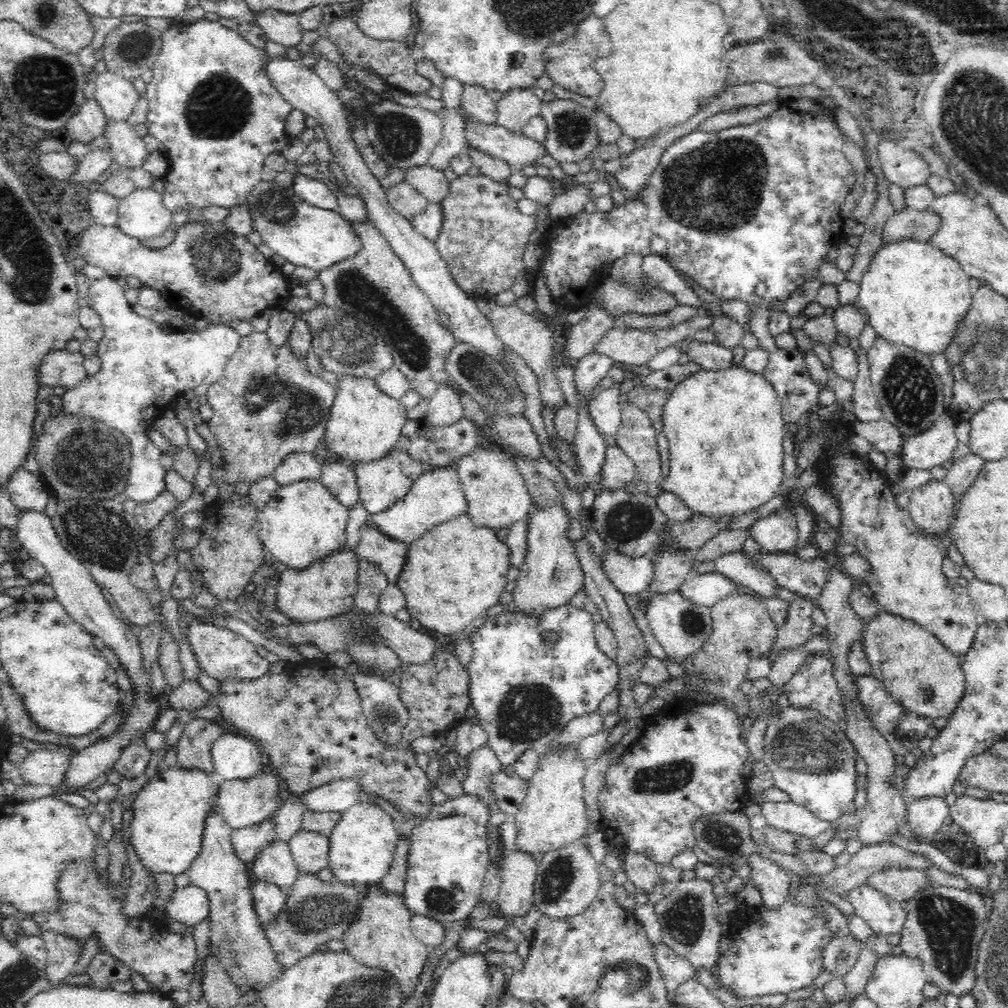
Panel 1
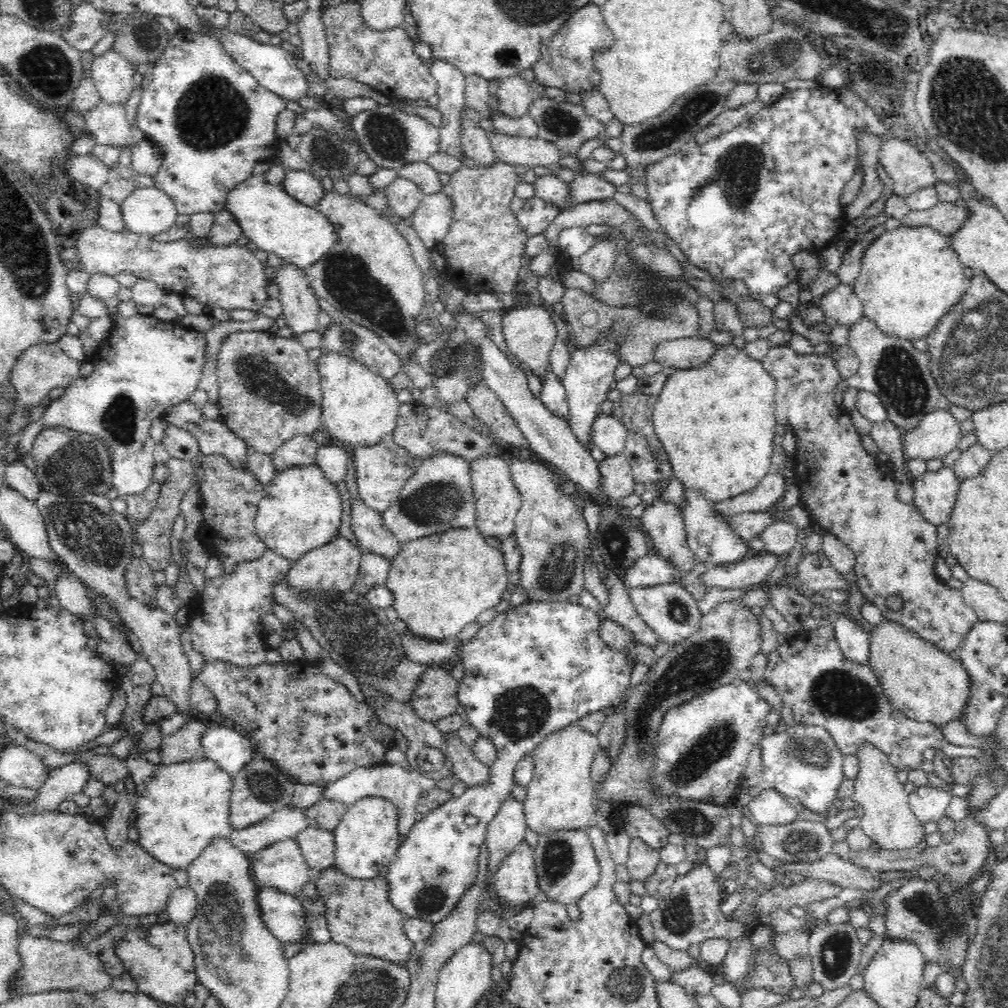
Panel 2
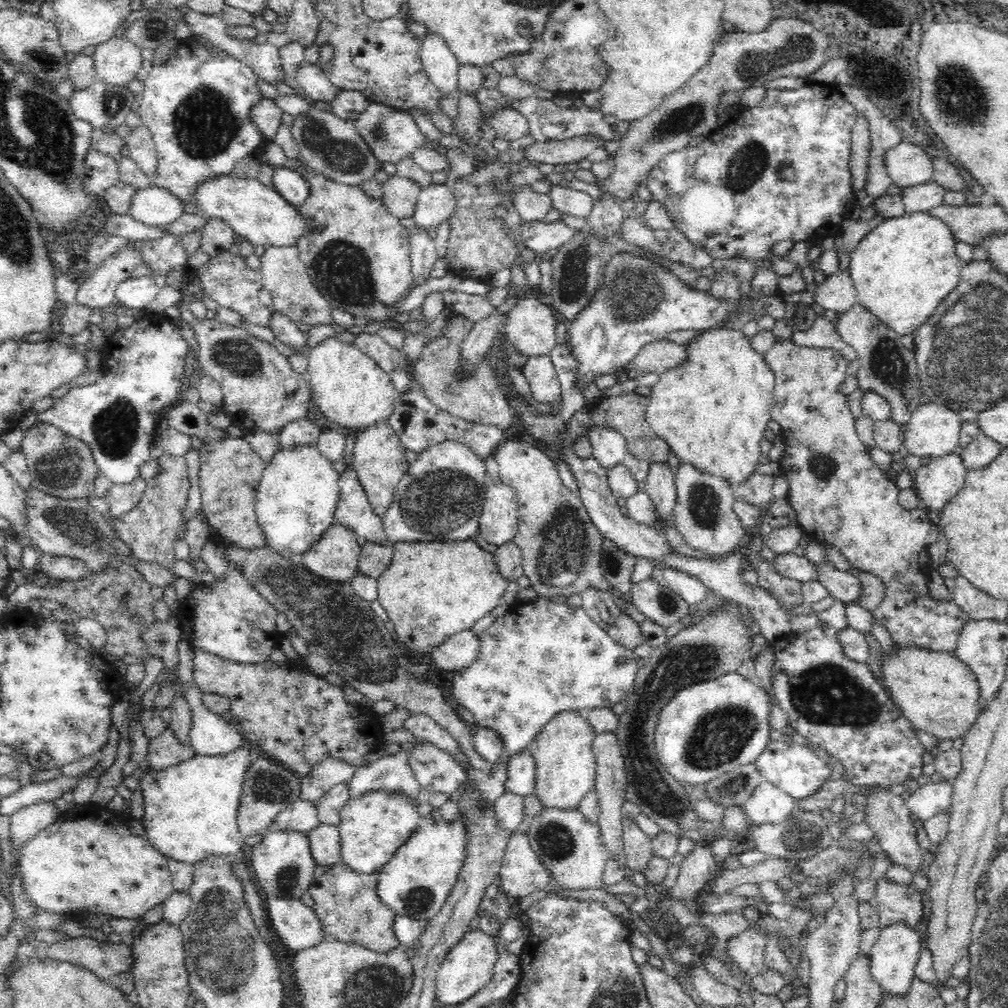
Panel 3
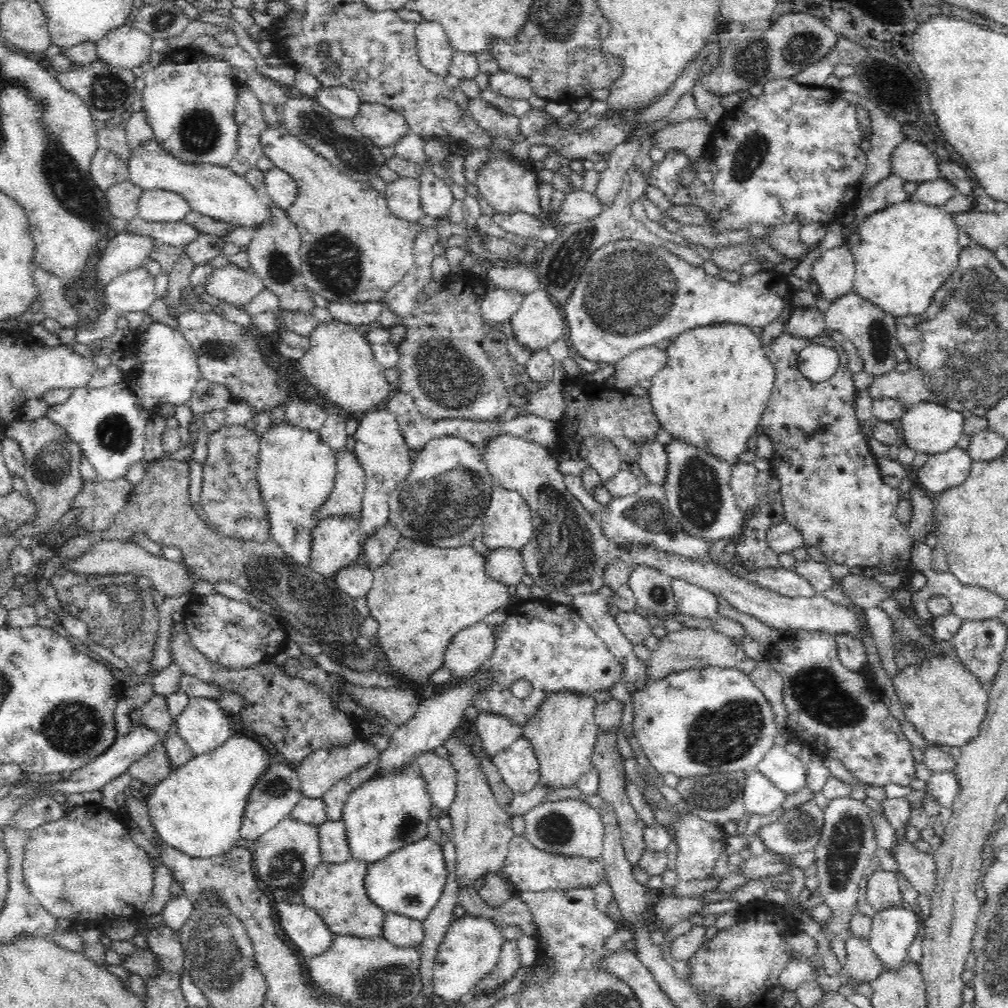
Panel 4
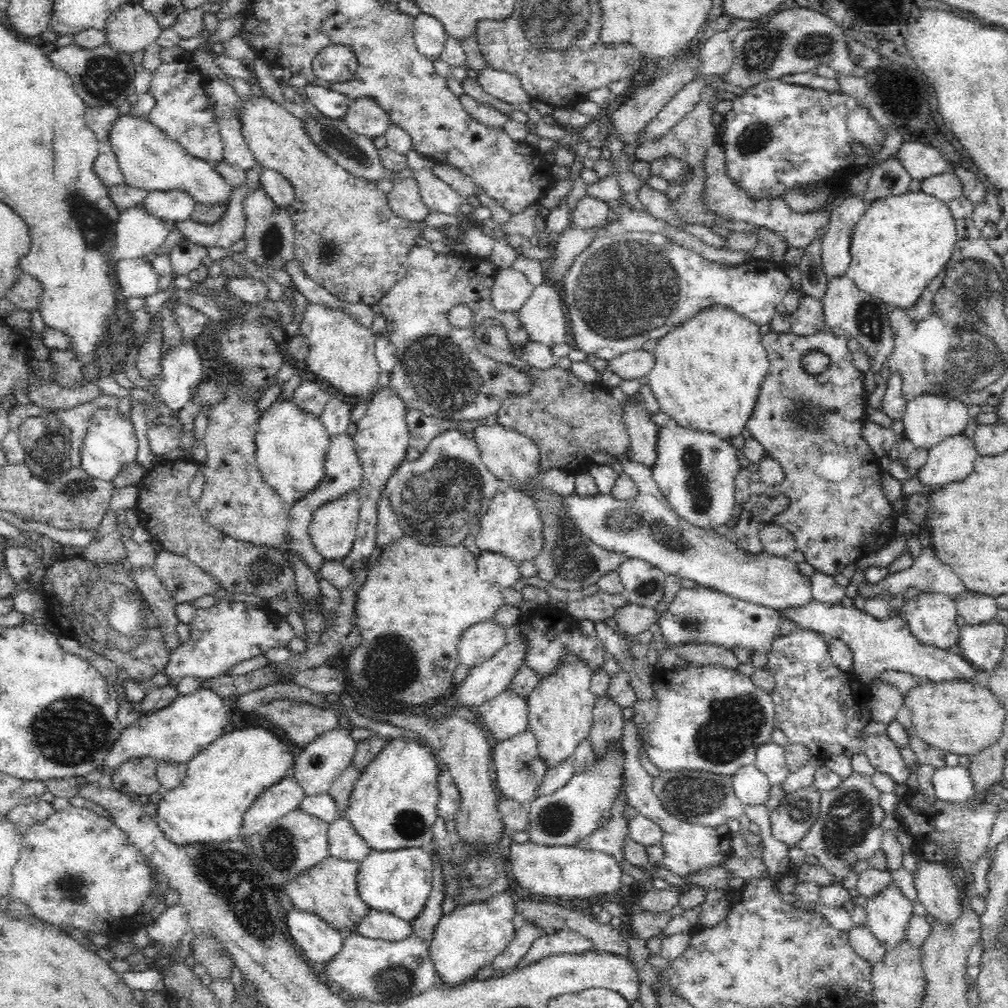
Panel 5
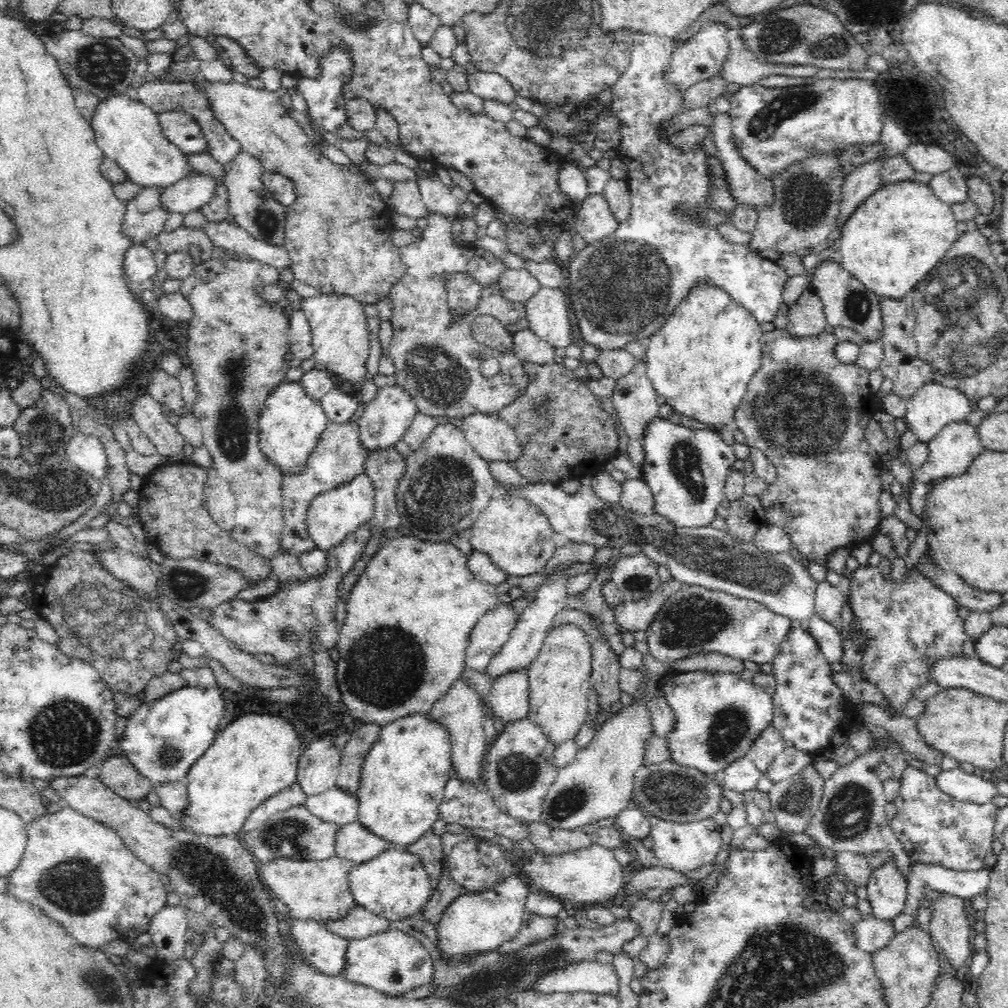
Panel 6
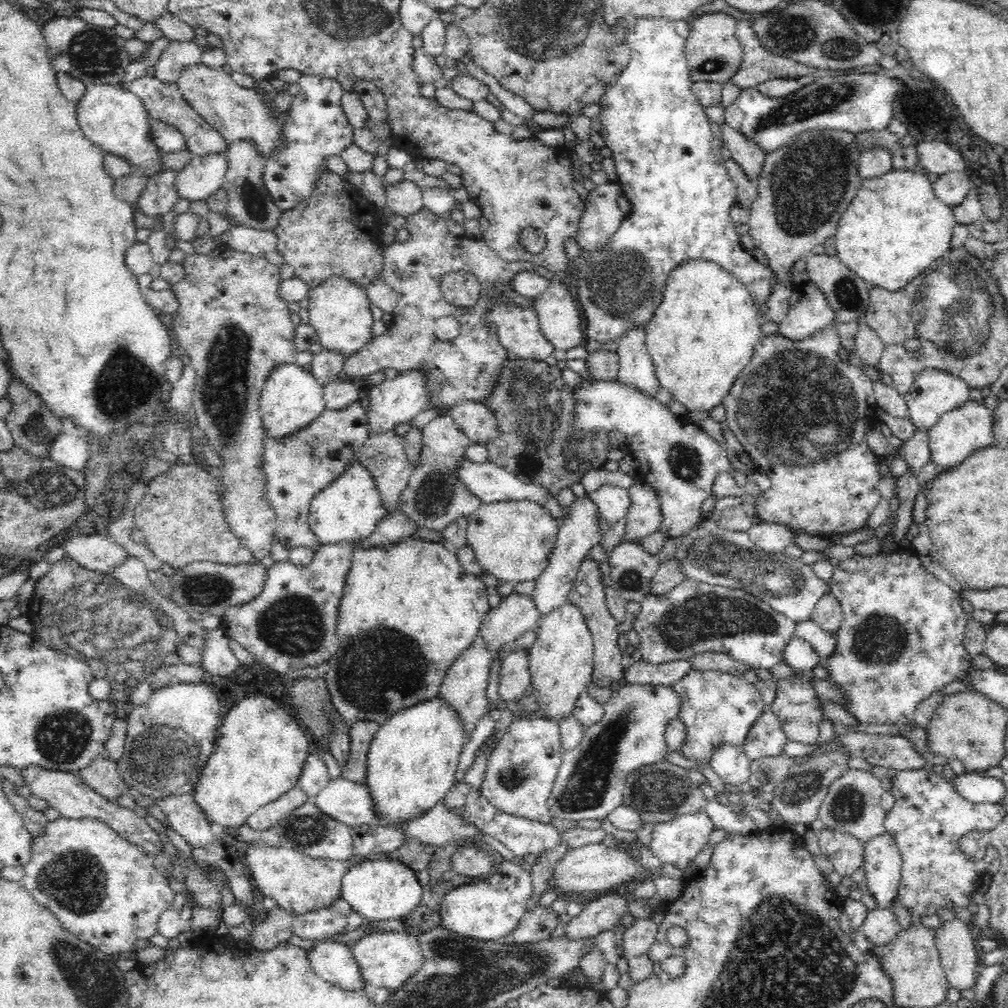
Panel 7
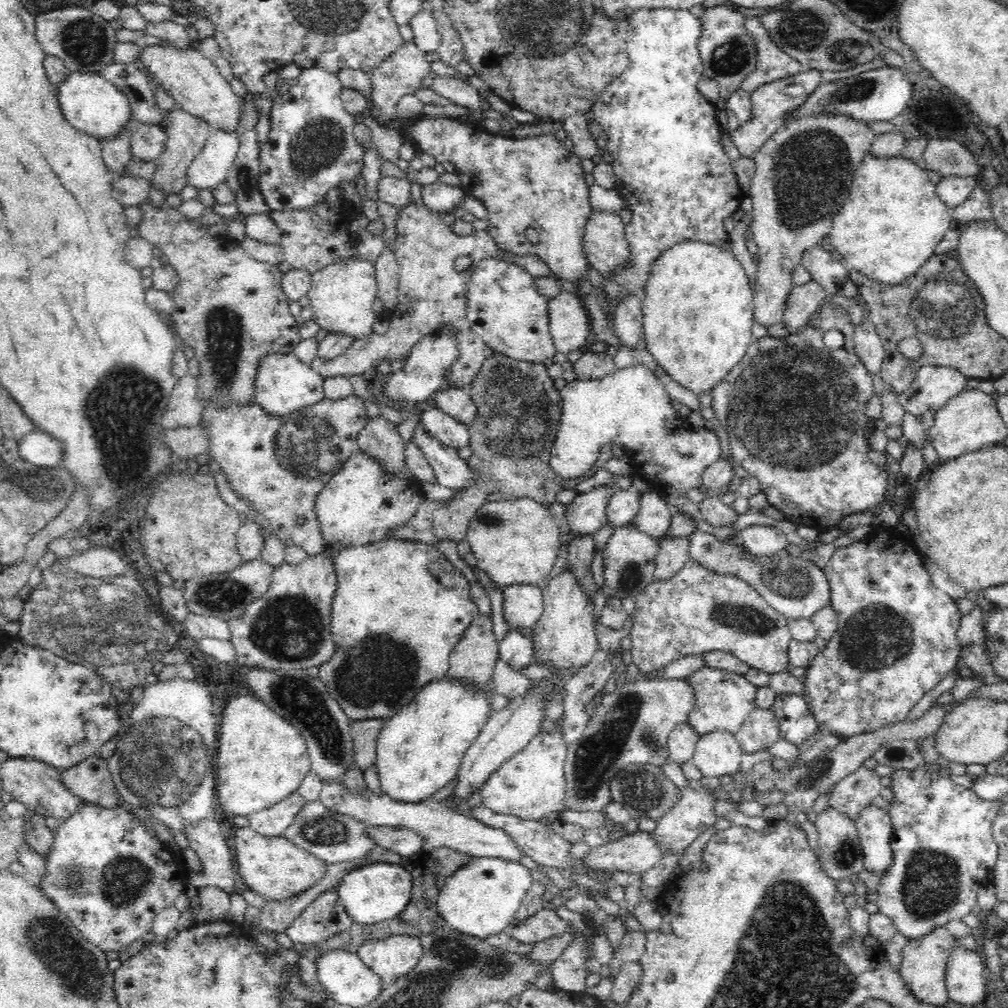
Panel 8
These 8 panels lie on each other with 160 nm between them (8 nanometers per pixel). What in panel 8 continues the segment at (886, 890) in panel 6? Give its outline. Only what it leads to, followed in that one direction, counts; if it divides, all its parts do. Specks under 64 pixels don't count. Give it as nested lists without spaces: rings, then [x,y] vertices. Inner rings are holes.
[[[874,805],[866,808],[856,822],[856,828],[863,850],[865,870],[876,876],[886,875],[894,864],[892,821],[888,810]]]

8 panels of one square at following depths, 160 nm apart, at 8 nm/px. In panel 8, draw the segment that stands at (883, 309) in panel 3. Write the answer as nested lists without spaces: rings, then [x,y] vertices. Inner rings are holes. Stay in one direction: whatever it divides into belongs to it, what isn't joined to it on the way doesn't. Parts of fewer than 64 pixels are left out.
[[[867,154],[829,234],[832,246],[842,254],[842,260],[849,268],[875,282],[897,286],[934,256],[936,246],[954,223],[946,203],[935,194],[936,185],[928,178],[927,171],[901,157],[878,159]]]

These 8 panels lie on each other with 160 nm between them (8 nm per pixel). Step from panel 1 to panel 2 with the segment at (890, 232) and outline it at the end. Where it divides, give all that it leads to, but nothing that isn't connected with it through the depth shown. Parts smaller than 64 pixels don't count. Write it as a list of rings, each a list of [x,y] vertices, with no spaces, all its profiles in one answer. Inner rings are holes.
[[[940,201],[929,210],[912,210],[902,218],[900,227],[930,227],[940,234],[951,235],[962,228],[966,218],[964,209],[956,207],[954,203]]]

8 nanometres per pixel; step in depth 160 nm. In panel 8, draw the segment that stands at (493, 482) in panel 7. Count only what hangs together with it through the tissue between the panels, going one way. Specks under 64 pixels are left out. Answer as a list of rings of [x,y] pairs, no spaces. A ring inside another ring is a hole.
[[[422,424],[416,426],[413,440],[426,453],[438,484],[458,491],[470,490],[476,484],[486,482],[486,473],[482,469],[472,467],[469,459],[462,458],[458,453],[459,449],[430,439],[430,436],[424,433]]]

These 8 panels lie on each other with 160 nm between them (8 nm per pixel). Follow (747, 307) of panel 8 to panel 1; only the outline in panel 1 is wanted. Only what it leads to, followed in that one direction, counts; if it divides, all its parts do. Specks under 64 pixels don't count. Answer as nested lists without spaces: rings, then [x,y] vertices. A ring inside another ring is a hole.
[[[742,365],[726,370],[702,370],[680,382],[664,407],[663,433],[669,442],[668,476],[661,484],[645,487],[646,494],[676,494],[686,508],[708,520],[740,518],[756,512],[766,502],[782,496],[784,468],[784,424],[782,403],[762,374],[748,372]]]

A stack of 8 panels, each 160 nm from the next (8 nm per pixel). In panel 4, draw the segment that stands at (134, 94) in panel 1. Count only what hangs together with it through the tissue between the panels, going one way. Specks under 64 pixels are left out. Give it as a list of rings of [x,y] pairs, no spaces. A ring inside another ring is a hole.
[[[124,24],[96,42],[98,58],[116,71],[131,71],[149,62],[152,41],[144,32]]]

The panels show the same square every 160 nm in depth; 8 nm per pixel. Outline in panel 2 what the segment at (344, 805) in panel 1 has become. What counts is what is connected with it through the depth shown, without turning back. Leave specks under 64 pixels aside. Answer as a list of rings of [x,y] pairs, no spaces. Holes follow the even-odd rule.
[[[382,764],[381,767],[375,768],[356,768],[346,777],[340,778],[334,782],[328,783],[323,790],[323,797],[330,802],[339,802],[346,807],[352,806],[357,800],[364,797],[377,796],[390,800],[397,808],[398,822],[397,831],[400,842],[404,842],[414,826],[416,806],[421,802],[422,792],[434,788],[438,781],[427,778],[423,773],[418,771],[408,771],[404,768],[392,764]]]

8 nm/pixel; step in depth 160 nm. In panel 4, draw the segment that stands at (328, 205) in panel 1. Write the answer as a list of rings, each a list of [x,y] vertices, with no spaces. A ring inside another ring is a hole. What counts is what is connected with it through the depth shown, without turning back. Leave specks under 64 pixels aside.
[[[273,168],[265,174],[266,198],[282,210],[293,206],[299,196],[299,187],[294,178],[280,168]]]

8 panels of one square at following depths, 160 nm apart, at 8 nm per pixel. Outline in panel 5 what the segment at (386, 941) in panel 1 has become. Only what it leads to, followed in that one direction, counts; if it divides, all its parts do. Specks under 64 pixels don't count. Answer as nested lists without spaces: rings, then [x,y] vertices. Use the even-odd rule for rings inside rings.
[[[328,856],[309,871],[302,872],[296,880],[286,884],[281,890],[288,894],[295,908],[314,912],[338,931],[354,933],[361,926],[362,920],[373,910],[360,896],[359,868],[359,863]]]

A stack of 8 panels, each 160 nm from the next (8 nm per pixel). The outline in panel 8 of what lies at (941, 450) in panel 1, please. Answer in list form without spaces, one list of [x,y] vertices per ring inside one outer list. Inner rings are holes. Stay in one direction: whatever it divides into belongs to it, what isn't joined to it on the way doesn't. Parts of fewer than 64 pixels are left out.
[[[922,365],[911,385],[896,397],[908,414],[921,418],[926,412],[936,412],[944,408],[950,399],[958,396],[966,388],[966,380],[967,376],[964,373],[952,367]]]

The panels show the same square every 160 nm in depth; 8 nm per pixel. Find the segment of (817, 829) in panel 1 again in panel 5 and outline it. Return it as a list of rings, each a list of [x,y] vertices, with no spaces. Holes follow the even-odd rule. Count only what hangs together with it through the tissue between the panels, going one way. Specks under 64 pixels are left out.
[[[756,766],[742,768],[733,776],[734,792],[744,805],[762,806],[770,798],[770,780]]]

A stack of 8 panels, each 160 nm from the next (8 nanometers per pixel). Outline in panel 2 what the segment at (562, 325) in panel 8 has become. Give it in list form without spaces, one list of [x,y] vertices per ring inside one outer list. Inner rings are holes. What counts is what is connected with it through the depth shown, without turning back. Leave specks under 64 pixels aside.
[[[544,306],[515,308],[503,313],[501,320],[503,338],[512,356],[520,360],[523,368],[528,368],[541,382],[546,380],[546,374],[551,370],[550,356],[557,339],[557,326],[551,309]]]

